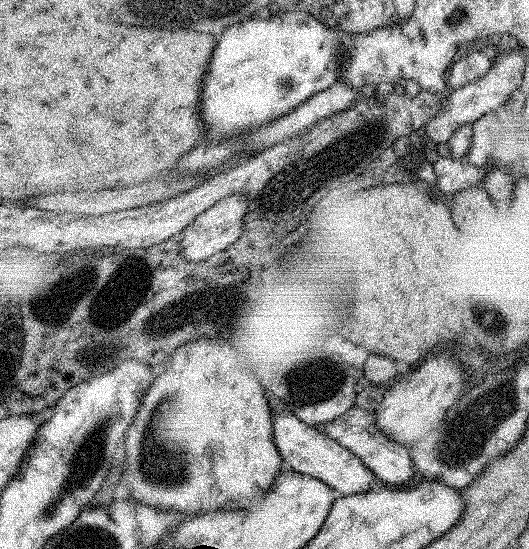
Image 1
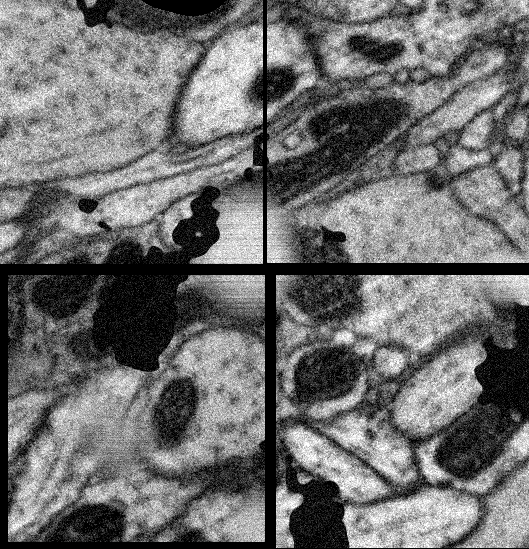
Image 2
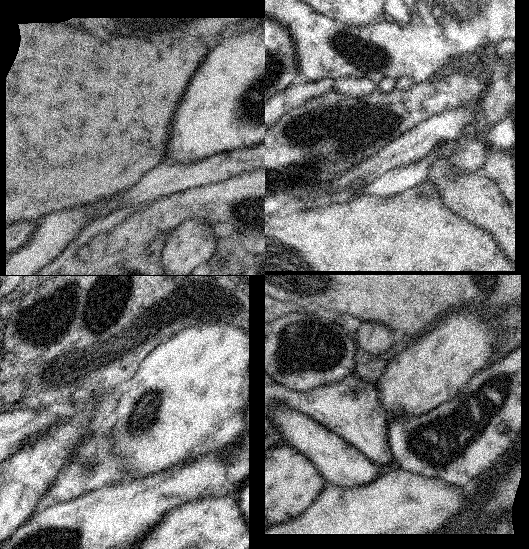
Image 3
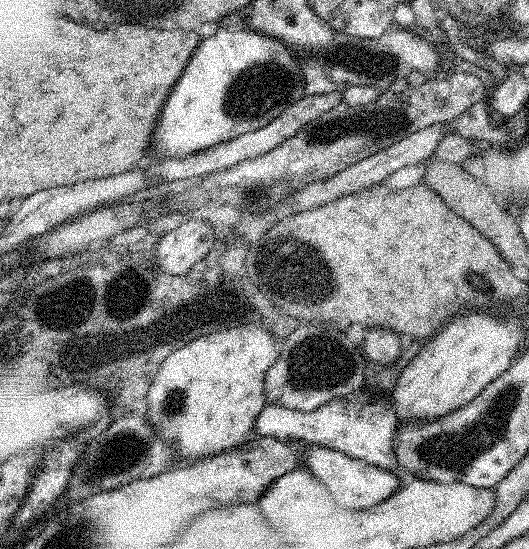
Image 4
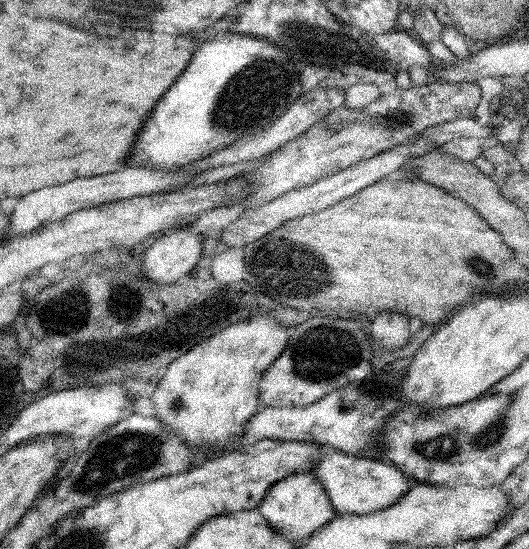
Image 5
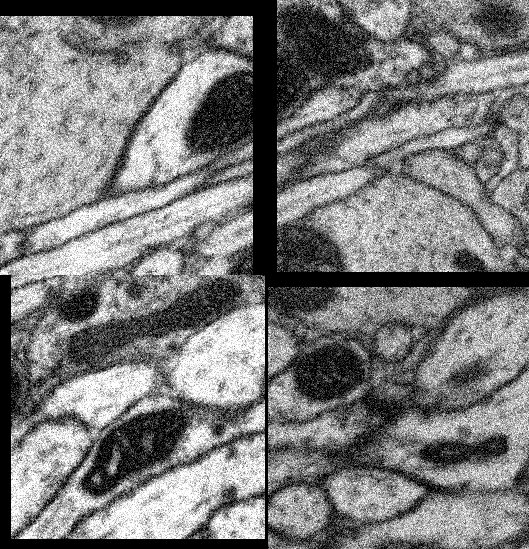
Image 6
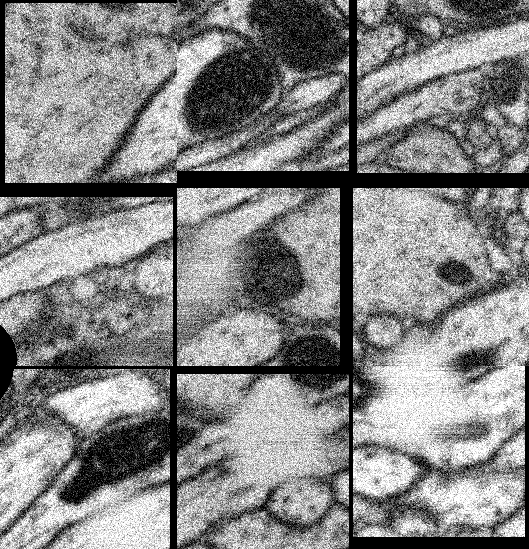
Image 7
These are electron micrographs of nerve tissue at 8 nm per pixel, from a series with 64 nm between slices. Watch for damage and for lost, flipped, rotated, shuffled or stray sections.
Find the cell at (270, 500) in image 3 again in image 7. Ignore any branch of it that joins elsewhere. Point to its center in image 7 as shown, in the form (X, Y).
(299, 502)

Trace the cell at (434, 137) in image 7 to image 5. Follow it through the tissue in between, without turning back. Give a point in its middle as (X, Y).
(461, 179)

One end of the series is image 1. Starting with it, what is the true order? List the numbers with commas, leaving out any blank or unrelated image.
1, 2, 3, 4, 5, 6, 7

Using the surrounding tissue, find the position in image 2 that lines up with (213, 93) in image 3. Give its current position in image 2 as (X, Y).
(208, 88)

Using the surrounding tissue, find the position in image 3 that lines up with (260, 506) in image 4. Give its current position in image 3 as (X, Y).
(243, 499)

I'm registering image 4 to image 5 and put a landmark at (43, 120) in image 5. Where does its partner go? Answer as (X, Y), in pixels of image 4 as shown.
(46, 117)

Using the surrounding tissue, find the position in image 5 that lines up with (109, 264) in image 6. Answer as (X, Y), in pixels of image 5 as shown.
(114, 245)

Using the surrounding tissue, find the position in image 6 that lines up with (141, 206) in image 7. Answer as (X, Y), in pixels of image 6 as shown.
(131, 216)

